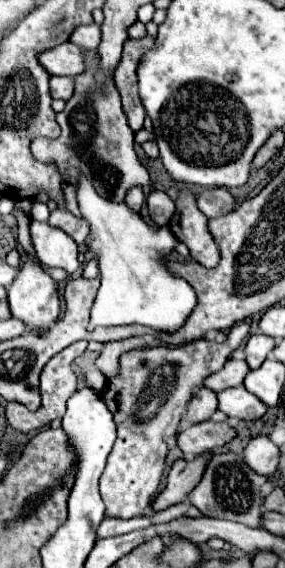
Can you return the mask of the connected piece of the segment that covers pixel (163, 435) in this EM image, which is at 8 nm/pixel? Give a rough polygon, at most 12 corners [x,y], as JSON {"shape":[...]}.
{"shape":[[248,336],[132,350],[104,394],[118,438],[100,476],[106,516],[158,490],[194,386]]}

